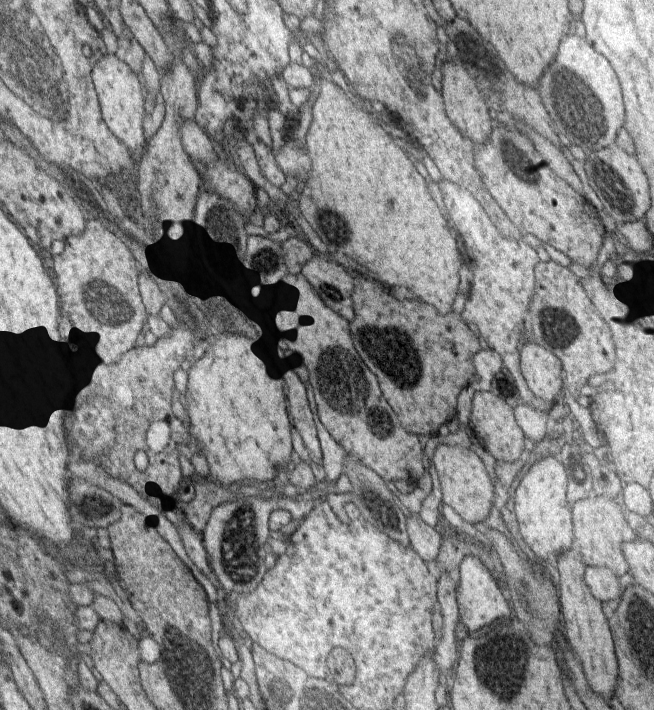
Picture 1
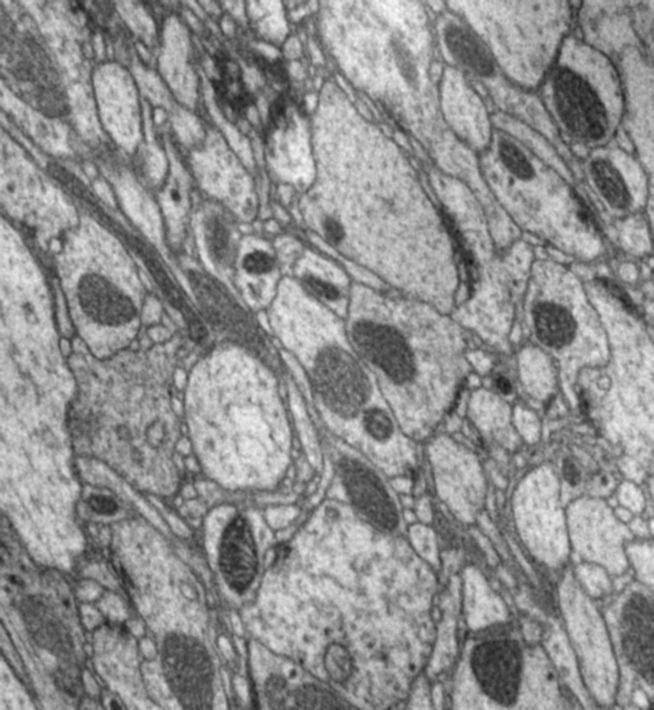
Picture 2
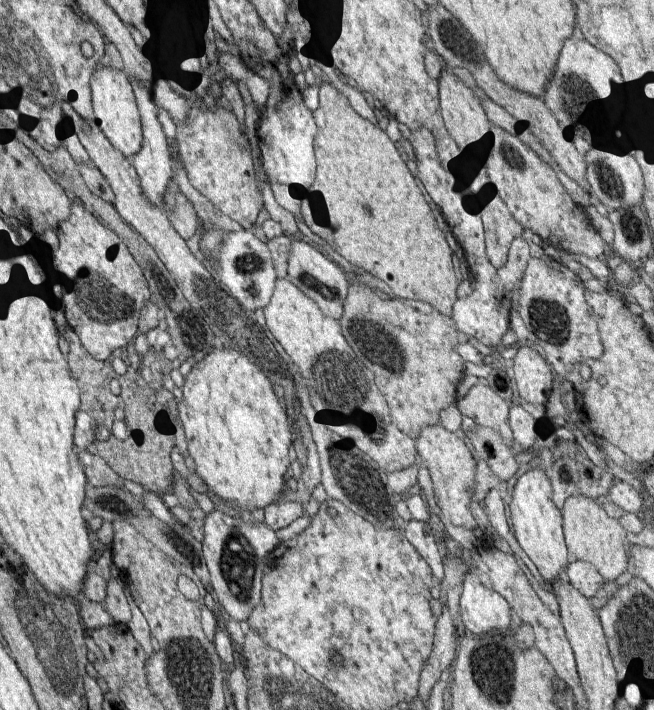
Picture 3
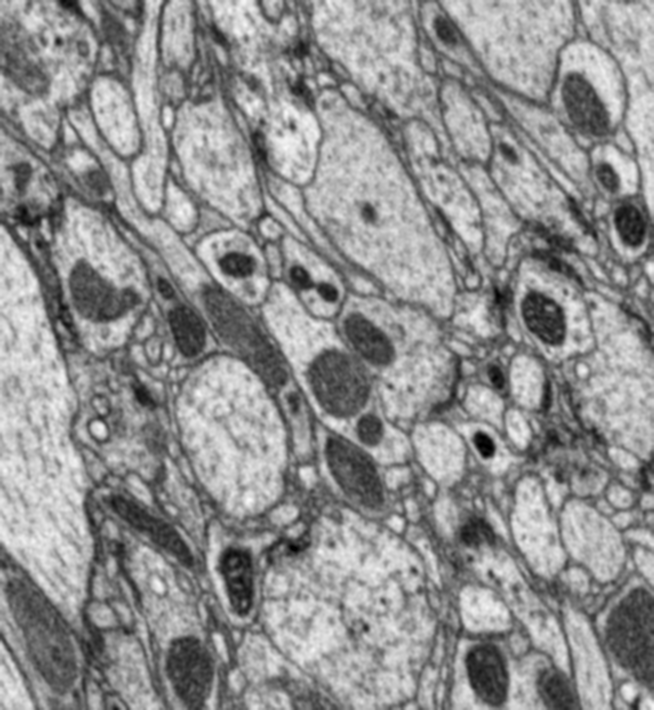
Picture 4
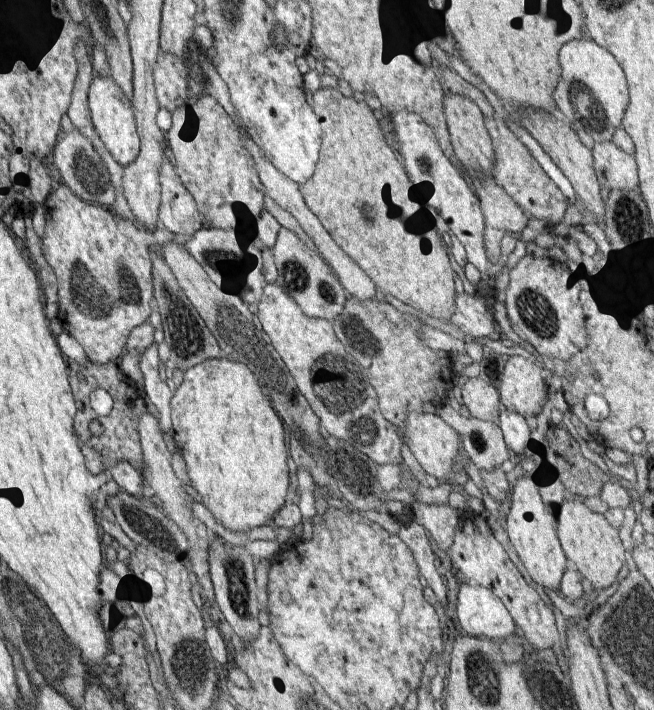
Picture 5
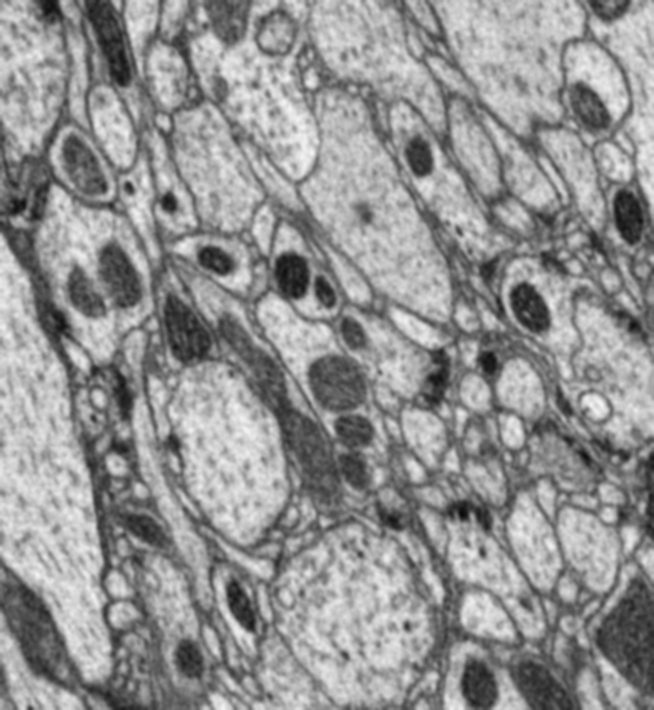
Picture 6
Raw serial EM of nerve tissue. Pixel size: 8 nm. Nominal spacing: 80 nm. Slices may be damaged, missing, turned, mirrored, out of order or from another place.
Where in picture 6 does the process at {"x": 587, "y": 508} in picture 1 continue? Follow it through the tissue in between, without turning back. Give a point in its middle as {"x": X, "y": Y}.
{"x": 593, "y": 549}

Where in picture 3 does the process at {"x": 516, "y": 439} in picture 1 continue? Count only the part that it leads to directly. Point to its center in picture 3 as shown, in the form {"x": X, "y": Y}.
{"x": 484, "y": 406}

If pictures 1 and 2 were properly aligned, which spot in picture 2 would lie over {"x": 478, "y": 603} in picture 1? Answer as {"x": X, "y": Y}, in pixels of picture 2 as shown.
{"x": 478, "y": 603}

